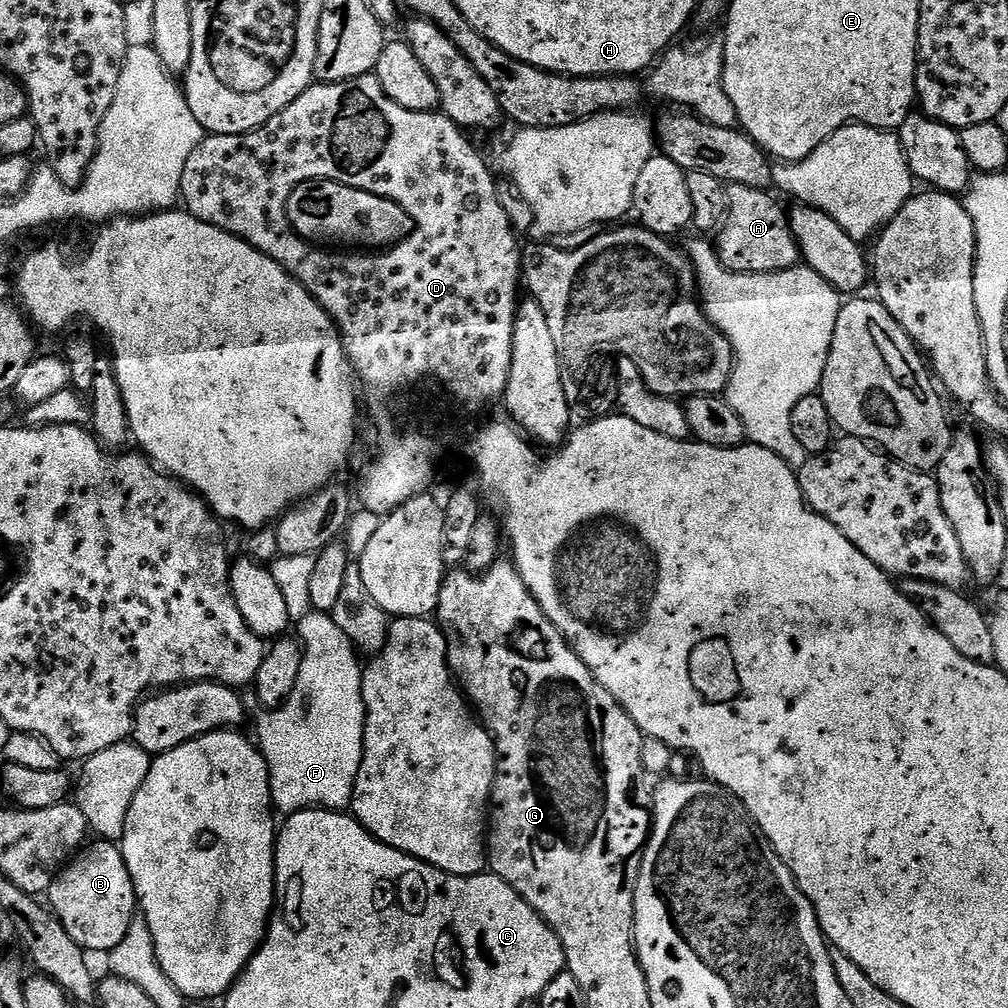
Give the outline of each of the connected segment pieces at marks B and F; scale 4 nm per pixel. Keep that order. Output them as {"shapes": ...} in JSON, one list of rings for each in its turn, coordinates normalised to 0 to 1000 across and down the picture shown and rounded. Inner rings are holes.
{"shapes":[[[[111,835],[94,836],[88,836],[70,856],[61,861],[48,881],[46,892],[65,926],[79,940],[106,946],[125,931],[125,923],[129,923],[137,909],[137,894],[118,840]]],[[[313,605],[306,607],[304,613],[296,616],[297,634],[300,636],[302,644],[302,656],[300,657],[300,665],[296,669],[296,677],[292,681],[290,688],[286,689],[285,694],[278,699],[277,702],[265,707],[266,714],[262,714],[258,718],[258,734],[256,733],[256,741],[262,747],[262,755],[266,757],[266,775],[268,776],[268,784],[270,785],[270,797],[275,803],[278,802],[282,808],[299,806],[301,802],[324,802],[326,804],[341,804],[349,797],[349,785],[353,779],[353,769],[357,763],[357,757],[361,751],[361,669],[359,666],[359,658],[353,652],[355,643],[350,635],[340,627],[334,617],[329,615],[328,610],[323,607],[314,607]]]]}

